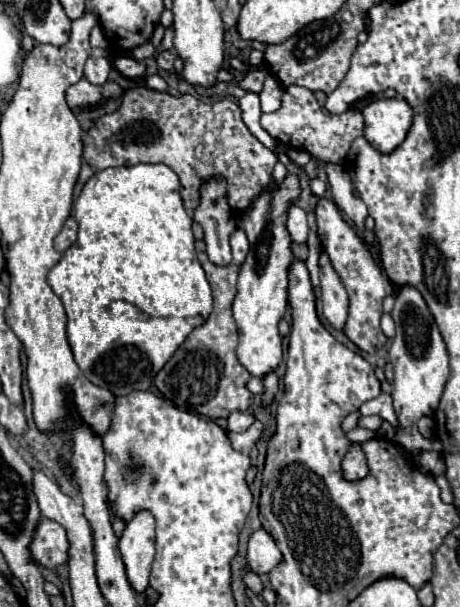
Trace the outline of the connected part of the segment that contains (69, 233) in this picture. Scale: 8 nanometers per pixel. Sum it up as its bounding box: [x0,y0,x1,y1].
[54,216,78,252]

